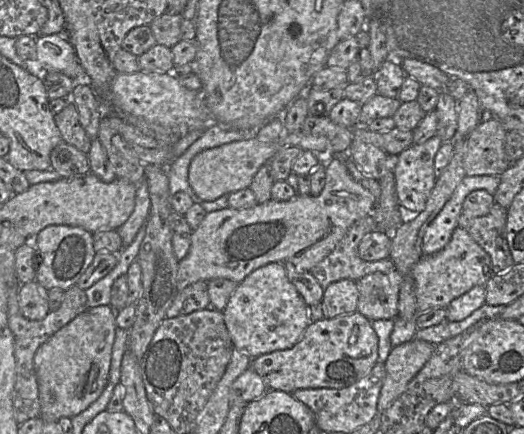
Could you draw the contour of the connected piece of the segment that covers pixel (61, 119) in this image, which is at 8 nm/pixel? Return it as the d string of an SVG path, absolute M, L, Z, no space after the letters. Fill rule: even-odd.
M71 100L59 113L55 114L54 120L63 141L88 154L91 139L81 126L78 110Z

